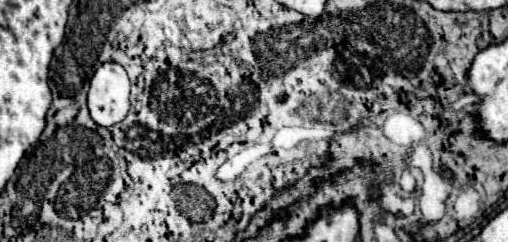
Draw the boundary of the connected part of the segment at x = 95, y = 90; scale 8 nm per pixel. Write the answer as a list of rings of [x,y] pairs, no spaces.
[[[116,61],[102,63],[90,79],[88,89],[88,109],[92,119],[102,127],[120,123],[130,109],[128,97],[130,81],[124,67]]]

